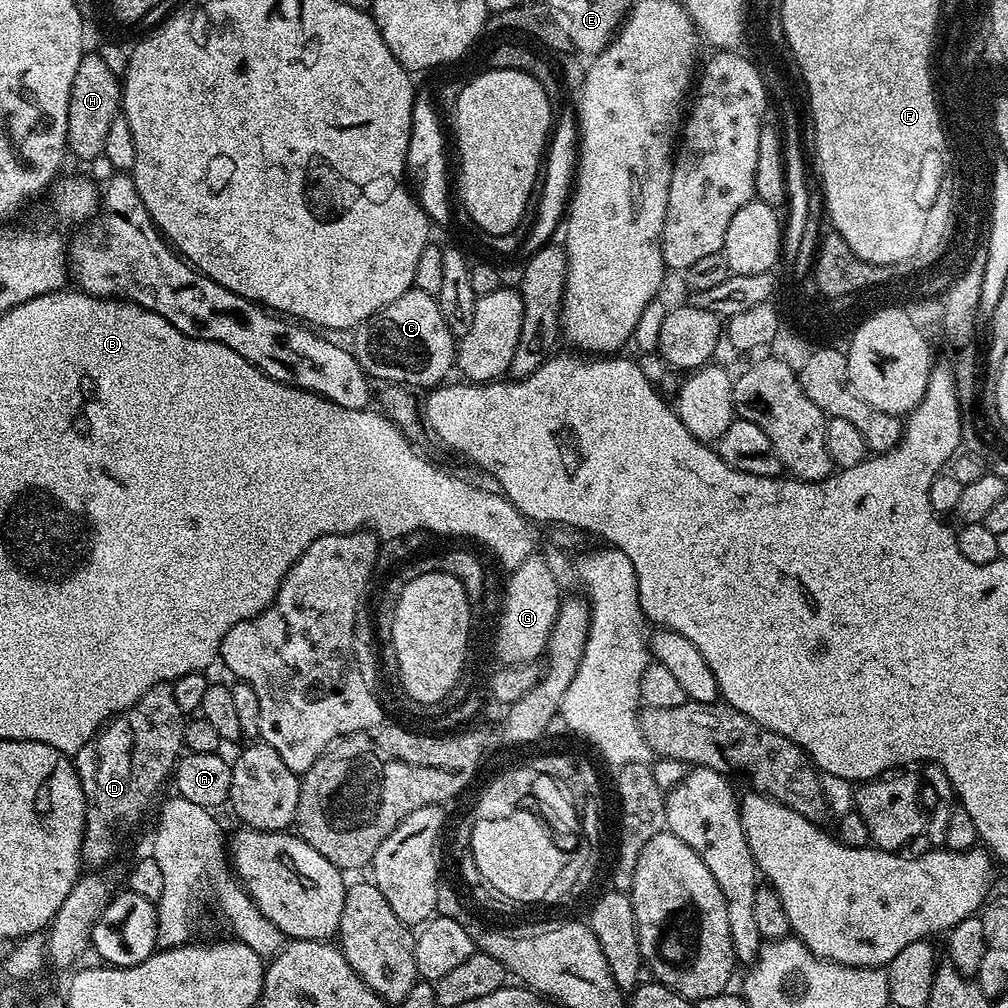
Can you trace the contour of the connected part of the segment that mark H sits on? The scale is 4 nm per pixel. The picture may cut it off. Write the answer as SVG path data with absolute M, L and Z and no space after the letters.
M85 51L74 74L68 103L68 152L80 160L92 160L103 153L110 122L122 112L122 80L106 66L99 51Z

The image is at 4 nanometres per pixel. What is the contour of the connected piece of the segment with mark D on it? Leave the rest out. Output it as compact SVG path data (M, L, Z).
M161 682L150 686L134 706L113 716L95 738L75 752L76 773L86 802L80 858L89 869L103 869L107 860L115 858L120 843L147 814L160 787L167 780L169 783L176 761L185 751L185 723L186 713L178 708L171 683Z

